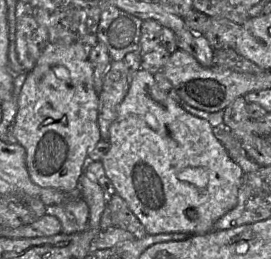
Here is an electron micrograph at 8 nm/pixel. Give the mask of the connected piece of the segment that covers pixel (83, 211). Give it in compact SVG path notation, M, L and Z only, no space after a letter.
M80 196L71 197L59 205L49 206L46 213L55 216L60 221L61 233L78 233L88 227L89 208Z

